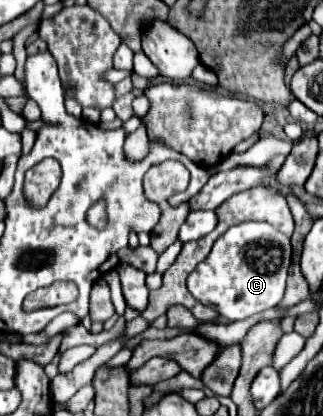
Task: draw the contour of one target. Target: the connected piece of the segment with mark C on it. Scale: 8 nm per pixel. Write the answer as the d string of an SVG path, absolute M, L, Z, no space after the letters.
M242 222L222 234L212 252L188 276L190 294L228 322L244 320L280 304L292 260L290 238L266 222Z

